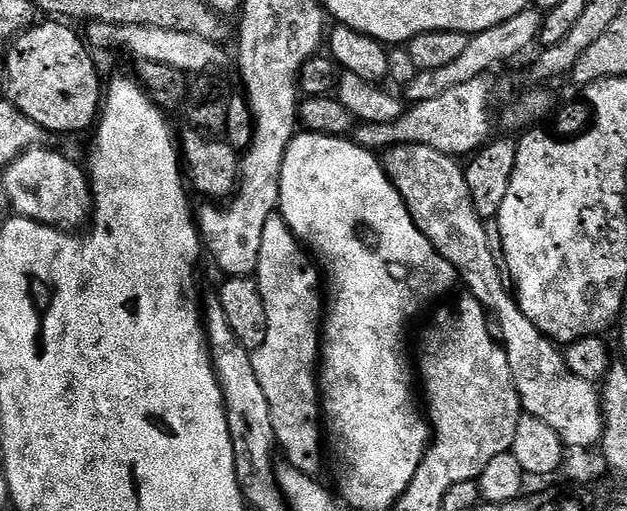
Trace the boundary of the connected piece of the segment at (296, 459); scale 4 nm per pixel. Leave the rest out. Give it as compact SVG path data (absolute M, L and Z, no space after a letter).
M276 213L269 217L269 221L265 221L265 230L261 232L261 253L257 261L257 269L254 278L261 289L261 301L265 301L265 317L267 318L267 332L265 333L265 341L261 344L261 349L251 352L251 360L253 361L253 369L257 372L257 381L261 384L261 390L265 392L265 397L269 400L269 413L273 413L273 433L275 441L280 452L287 454L286 462L290 466L296 467L301 473L315 477L320 473L323 467L323 455L325 459L325 428L321 422L321 396L319 393L319 380L317 378L317 368L321 363L321 324L325 318L325 287L321 282L321 271L317 266L316 260L312 258L306 247L295 238L295 234L289 229L289 225L285 222L282 215Z

